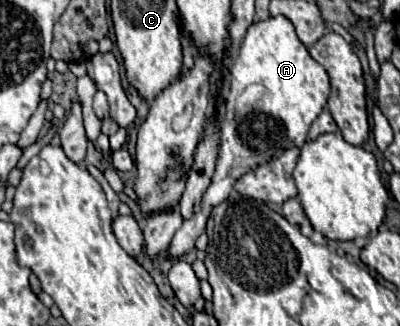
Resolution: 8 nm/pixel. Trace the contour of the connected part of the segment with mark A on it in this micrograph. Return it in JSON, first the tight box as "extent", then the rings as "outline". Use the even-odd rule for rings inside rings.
{"extent":[166,16,330,258],"outline":[[[284,16],[260,20],[248,28],[238,58],[230,68],[228,82],[226,114],[224,122],[220,124],[220,158],[216,162],[212,184],[204,194],[202,210],[190,220],[184,220],[184,224],[174,234],[166,252],[168,258],[182,258],[194,250],[194,242],[206,228],[206,218],[212,206],[224,202],[234,192],[234,182],[242,174],[270,162],[272,158],[278,158],[292,146],[300,148],[308,138],[310,124],[326,108],[330,96],[326,70],[308,54],[306,46],[298,40],[292,22]],[[250,84],[262,84],[266,94],[256,106],[236,106],[238,96]]]}

